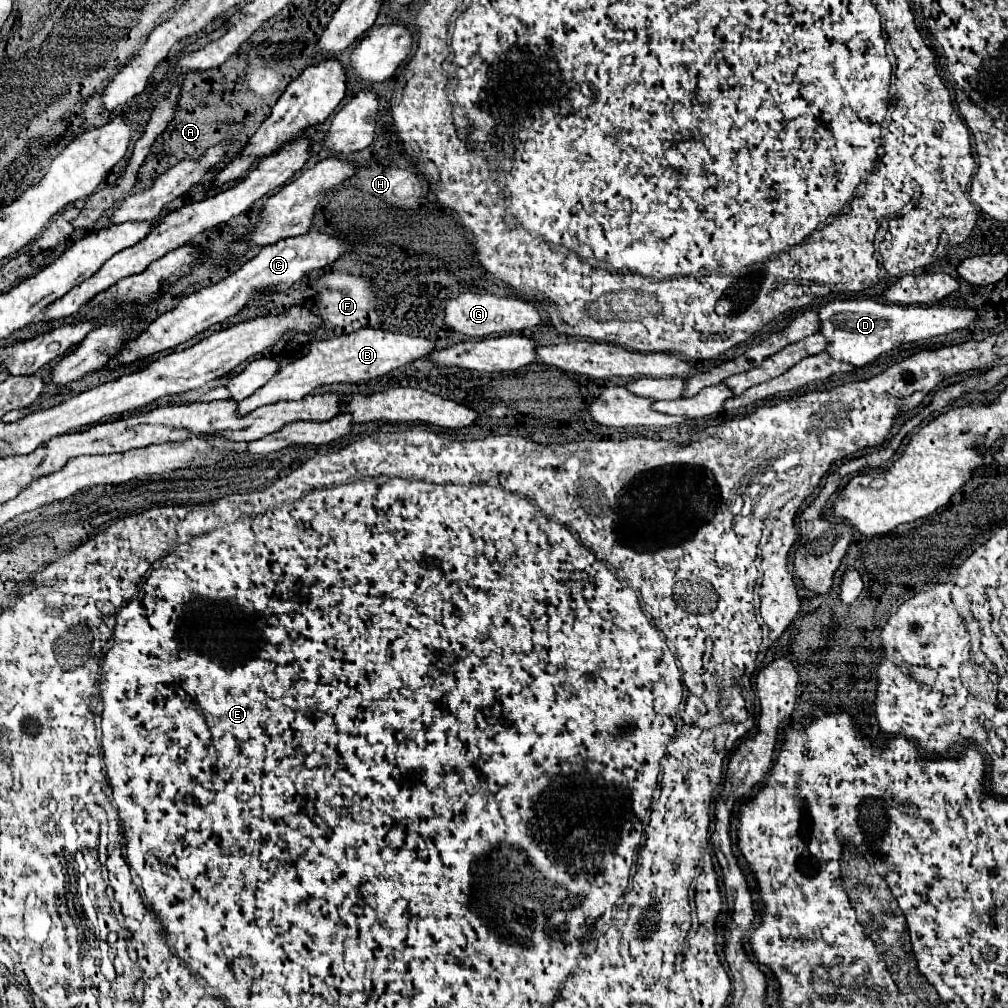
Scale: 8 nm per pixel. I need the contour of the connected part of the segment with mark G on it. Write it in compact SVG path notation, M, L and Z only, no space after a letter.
M462 292L456 298L450 298L446 302L444 310L444 324L460 334L472 336L472 338L486 338L496 334L510 334L510 332L522 332L526 328L532 328L540 324L540 314L534 304L518 300L514 296L490 296L490 294L474 294L474 292Z

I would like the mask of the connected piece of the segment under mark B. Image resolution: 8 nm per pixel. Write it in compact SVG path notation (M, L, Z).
M360 328L352 334L344 334L330 340L318 340L312 344L310 352L286 366L282 366L256 394L248 396L246 400L238 402L240 414L248 414L260 406L268 406L280 400L300 400L310 394L320 384L334 384L334 382L362 382L370 378L378 378L394 368L400 368L416 358L424 358L430 350L436 348L432 340L394 334L376 328Z

